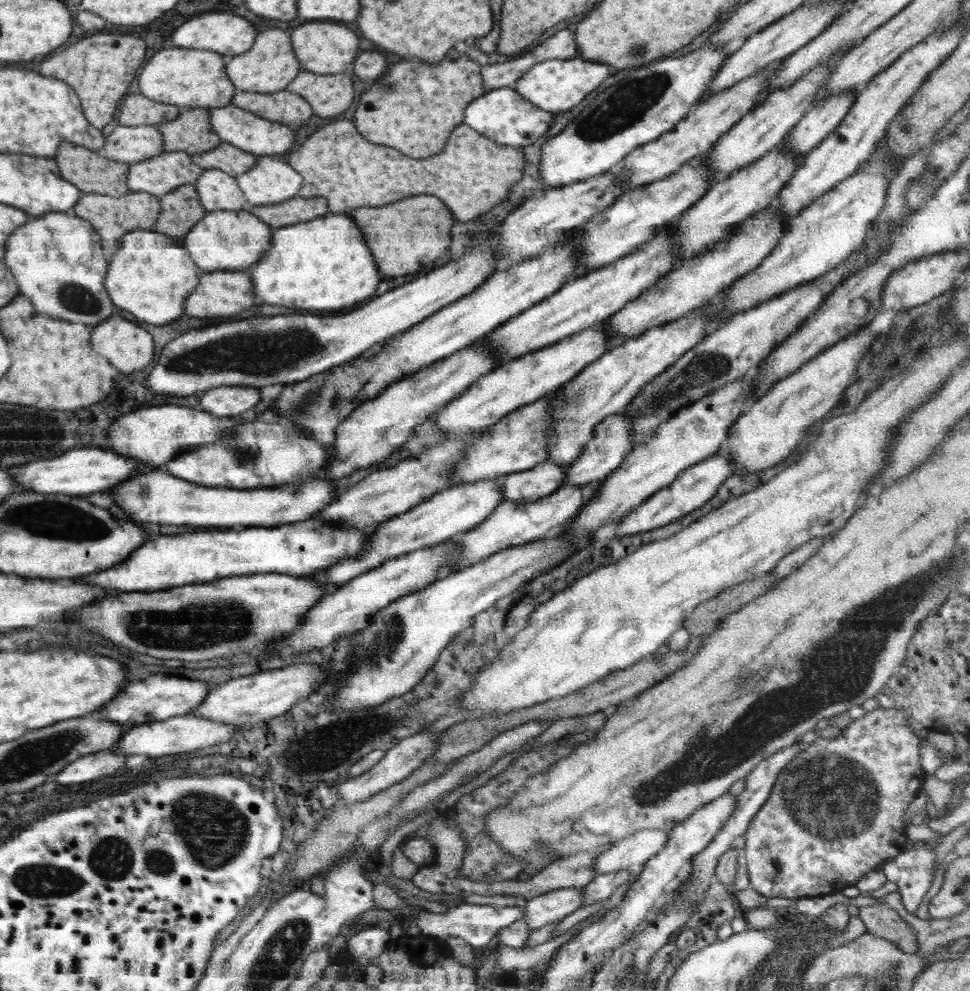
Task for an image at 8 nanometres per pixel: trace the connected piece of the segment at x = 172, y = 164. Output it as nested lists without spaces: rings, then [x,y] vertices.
[[[184,151],[165,152],[148,160],[129,165],[130,192],[148,192],[163,197],[170,191],[186,184],[195,184],[204,169],[191,161],[191,156]]]

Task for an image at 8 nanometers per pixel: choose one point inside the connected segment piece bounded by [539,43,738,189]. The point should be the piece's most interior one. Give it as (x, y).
(638, 109)

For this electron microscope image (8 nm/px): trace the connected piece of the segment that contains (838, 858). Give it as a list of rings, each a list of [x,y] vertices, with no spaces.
[[[879,707],[872,712],[865,712],[860,719],[854,719],[843,729],[842,734],[836,738],[817,738],[813,744],[808,745],[802,754],[794,757],[794,760],[778,774],[778,780],[774,784],[770,797],[766,803],[761,806],[760,811],[750,822],[748,830],[743,834],[745,836],[745,846],[743,847],[744,859],[750,875],[750,887],[767,898],[776,896],[782,898],[801,899],[802,897],[821,897],[824,895],[833,895],[842,893],[847,887],[856,885],[856,882],[871,870],[877,870],[890,858],[898,856],[906,850],[905,842],[909,840],[906,834],[906,826],[902,819],[906,817],[906,809],[919,794],[923,783],[927,780],[927,774],[924,774],[920,766],[920,738],[913,732],[910,716],[906,711],[893,708],[885,709]]]

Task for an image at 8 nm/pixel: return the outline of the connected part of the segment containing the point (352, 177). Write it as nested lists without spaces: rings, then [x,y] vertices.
[[[339,117],[338,121],[324,125],[292,151],[288,164],[304,176],[304,184],[297,196],[324,196],[330,215],[362,206],[386,206],[416,194],[434,194],[450,208],[456,220],[466,222],[488,212],[508,196],[510,188],[523,177],[525,160],[519,148],[480,136],[466,124],[450,134],[446,148],[440,154],[426,160],[414,160],[394,148],[366,142],[350,120]]]

